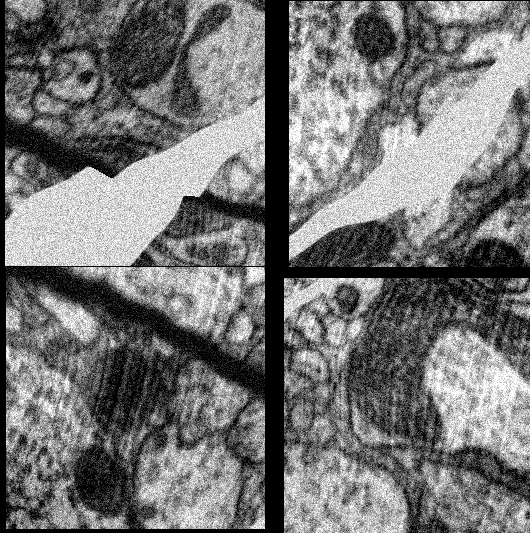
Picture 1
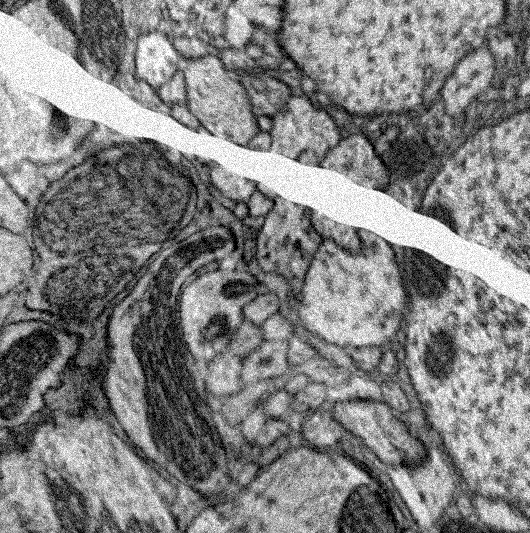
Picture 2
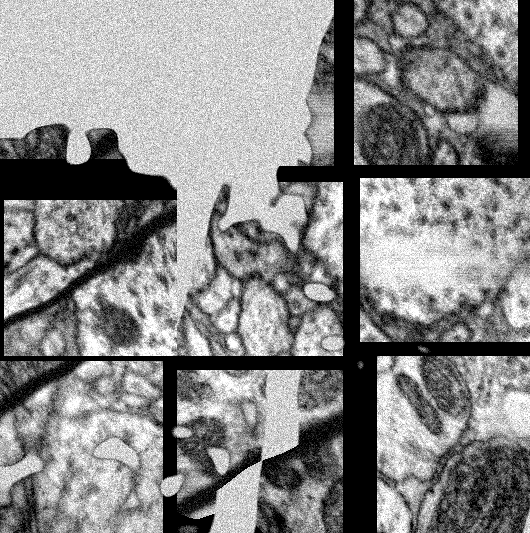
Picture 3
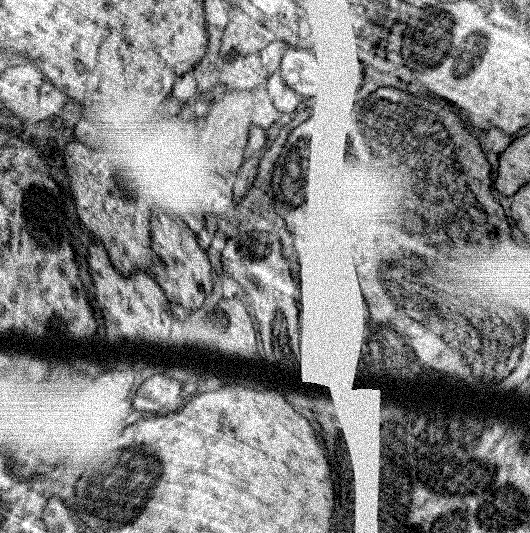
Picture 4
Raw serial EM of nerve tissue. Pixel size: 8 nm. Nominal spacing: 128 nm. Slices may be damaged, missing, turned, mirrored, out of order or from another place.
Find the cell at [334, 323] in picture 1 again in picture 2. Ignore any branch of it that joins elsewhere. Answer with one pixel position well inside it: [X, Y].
[225, 376]

